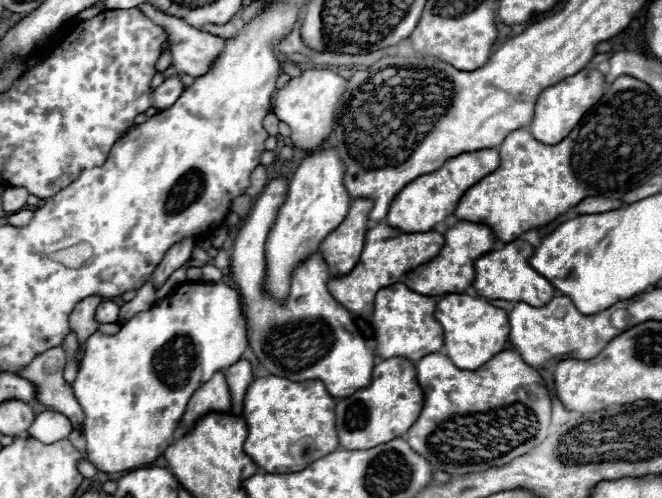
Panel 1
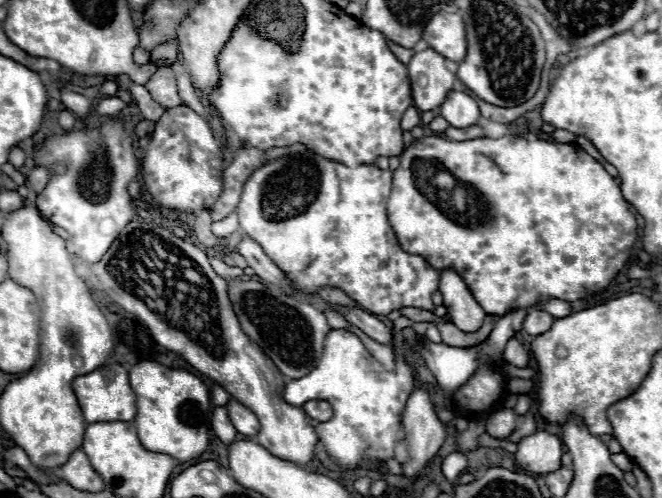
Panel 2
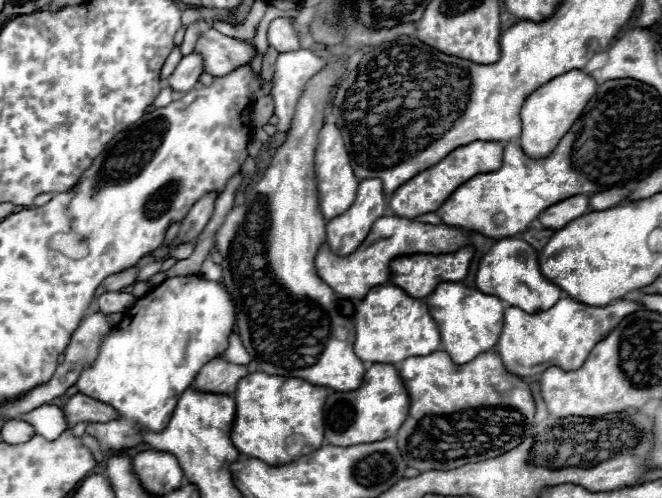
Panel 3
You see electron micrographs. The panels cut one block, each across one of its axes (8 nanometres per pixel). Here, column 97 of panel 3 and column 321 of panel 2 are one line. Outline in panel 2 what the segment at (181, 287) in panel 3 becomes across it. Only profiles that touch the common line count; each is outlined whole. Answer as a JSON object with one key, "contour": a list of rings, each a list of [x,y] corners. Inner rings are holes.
{"contour":[[[332,330],[326,336],[324,356],[318,368],[298,380],[290,380],[284,388],[284,398],[290,404],[302,406],[308,400],[326,400],[332,404],[334,418],[319,423],[316,434],[342,468],[380,466],[394,456],[394,442],[404,438],[400,422],[408,392],[414,390],[414,370],[404,356],[396,356],[394,362],[396,372],[386,372],[362,346],[358,336]]]}

